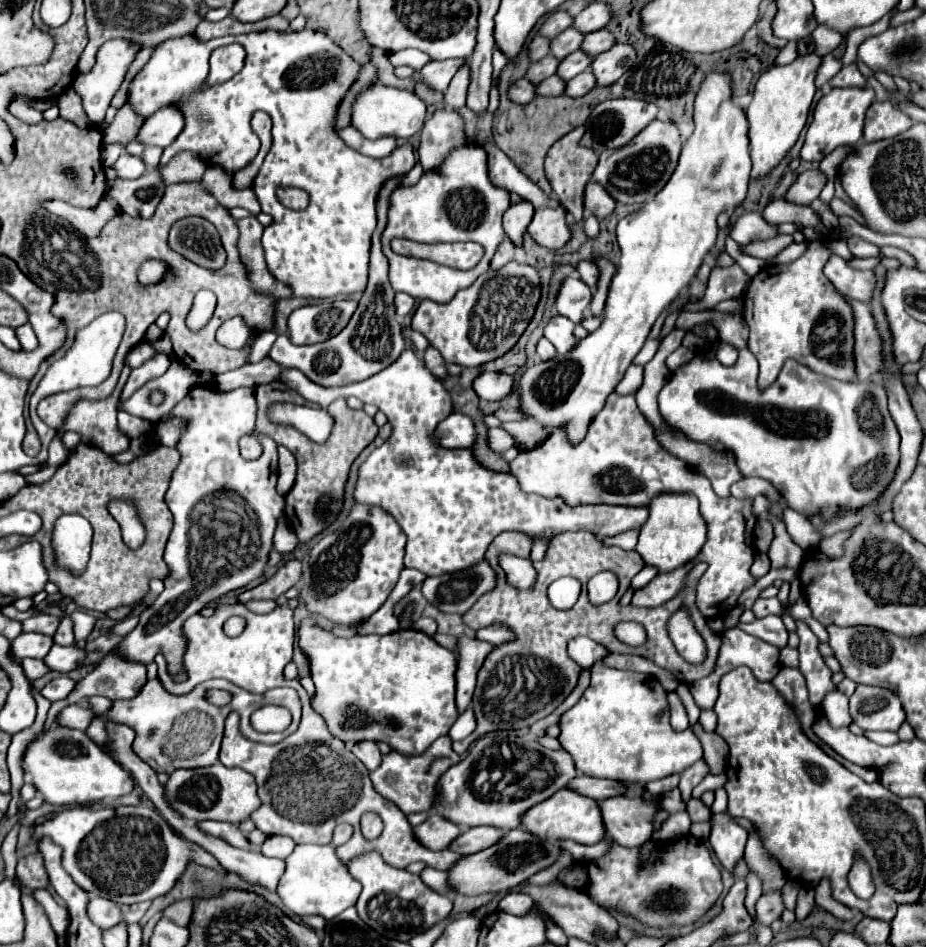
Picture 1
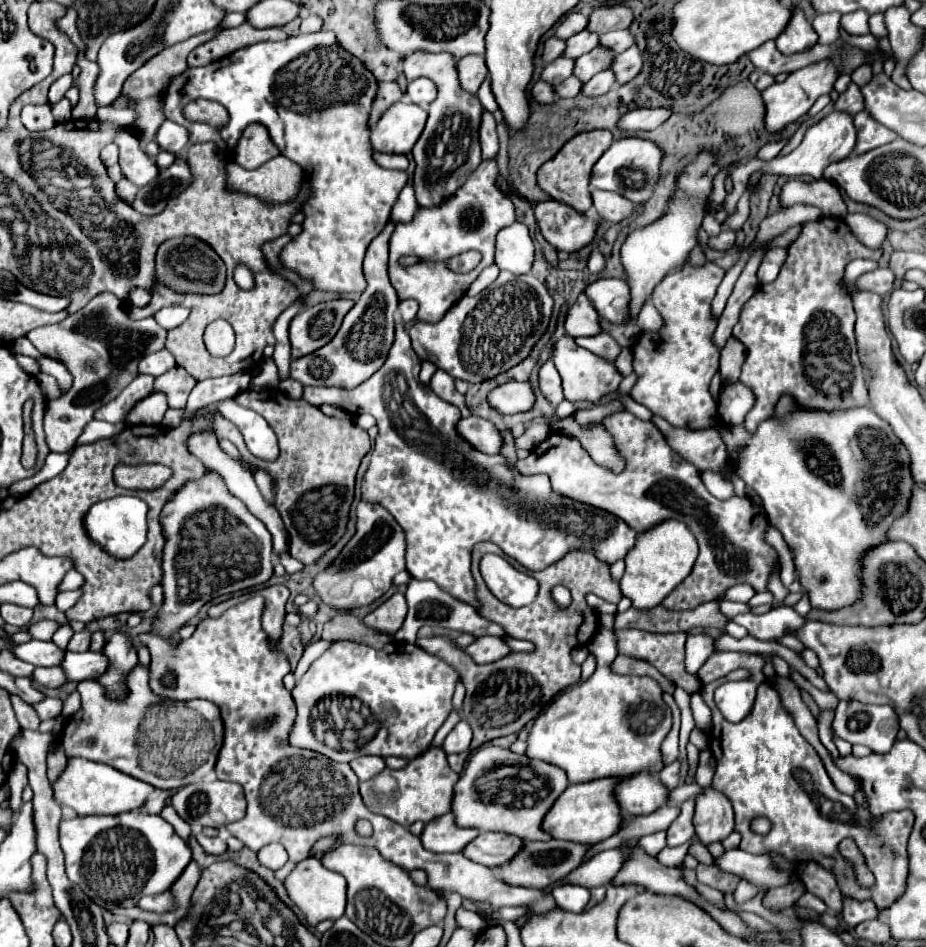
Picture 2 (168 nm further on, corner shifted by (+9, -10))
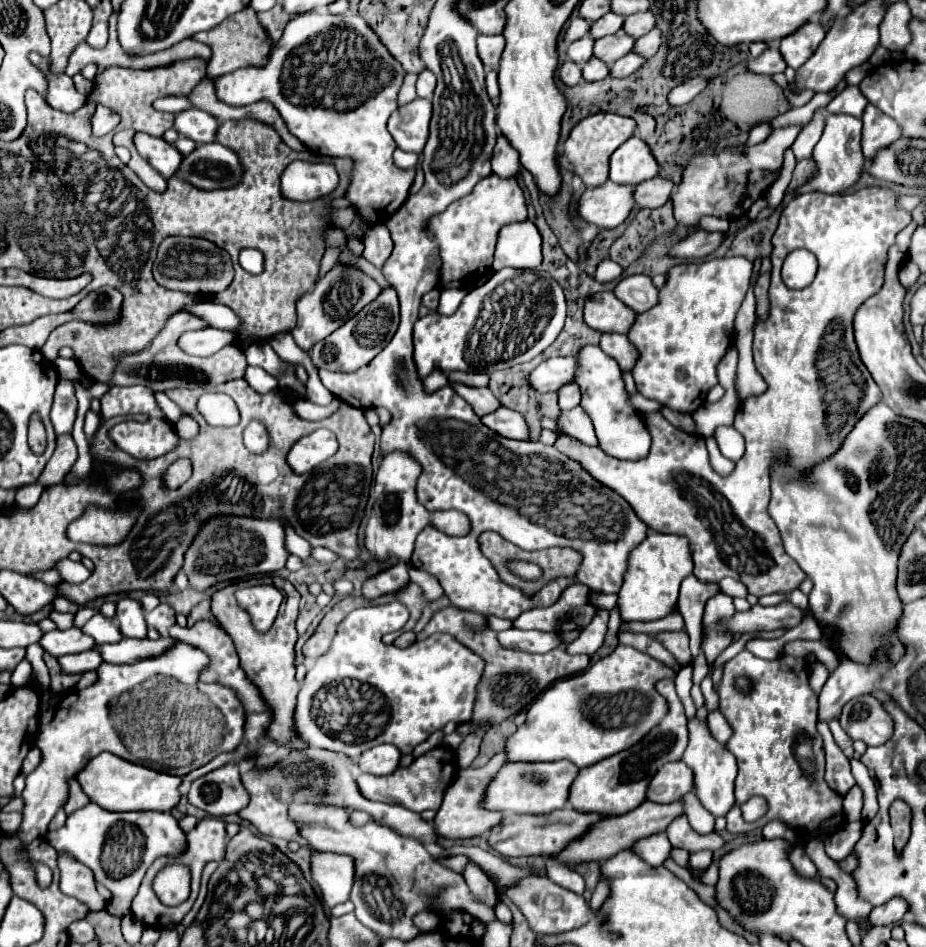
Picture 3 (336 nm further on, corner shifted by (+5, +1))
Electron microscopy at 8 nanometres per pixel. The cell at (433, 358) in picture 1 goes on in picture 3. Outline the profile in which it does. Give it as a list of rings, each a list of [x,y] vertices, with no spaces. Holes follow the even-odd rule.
[[[450,381],[450,387],[452,387],[460,397],[464,397],[464,399],[472,405],[474,413],[480,415],[480,417],[500,407],[500,405],[498,405],[498,399],[496,399],[496,397],[490,393],[490,389],[486,389],[486,387],[468,387],[468,385],[452,383],[452,381]]]

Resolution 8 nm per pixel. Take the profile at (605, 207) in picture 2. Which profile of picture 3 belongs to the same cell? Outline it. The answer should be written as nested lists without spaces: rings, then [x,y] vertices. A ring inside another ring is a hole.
[[[660,177],[642,181],[634,187],[634,203],[638,207],[662,207],[670,197],[672,187],[672,181],[664,181]]]

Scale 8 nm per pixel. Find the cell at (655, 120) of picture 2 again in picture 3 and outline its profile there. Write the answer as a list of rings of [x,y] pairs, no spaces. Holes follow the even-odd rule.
[[[694,79],[694,81],[686,81],[678,87],[674,87],[670,93],[668,93],[668,105],[670,107],[680,107],[680,105],[686,105],[690,103],[704,87],[706,87],[708,81],[702,81],[702,79]]]

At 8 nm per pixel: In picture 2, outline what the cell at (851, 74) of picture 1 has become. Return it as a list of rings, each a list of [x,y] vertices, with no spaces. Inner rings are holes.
[[[852,82],[852,84],[848,86],[848,90],[846,90],[844,94],[840,94],[840,98],[836,100],[834,108],[836,108],[838,112],[846,112],[846,114],[850,114],[850,116],[854,116],[854,114],[858,114],[860,110],[864,110],[864,98],[862,98],[860,88]]]

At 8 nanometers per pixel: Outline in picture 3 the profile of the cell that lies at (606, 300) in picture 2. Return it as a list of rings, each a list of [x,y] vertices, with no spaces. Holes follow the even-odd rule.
[[[630,275],[616,283],[614,295],[640,315],[656,303],[658,289],[652,285],[652,279],[648,275]]]

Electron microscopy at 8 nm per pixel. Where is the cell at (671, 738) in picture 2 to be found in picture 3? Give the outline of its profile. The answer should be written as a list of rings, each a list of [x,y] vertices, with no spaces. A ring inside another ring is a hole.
[[[672,679],[658,681],[656,689],[666,697],[670,707],[662,725],[654,729],[654,733],[648,733],[638,745],[634,745],[634,749],[626,749],[614,757],[608,757],[606,761],[580,769],[568,795],[568,805],[572,809],[580,813],[596,813],[602,817],[618,817],[618,815],[630,813],[646,799],[646,785],[650,777],[658,771],[658,767],[662,767],[668,761],[682,759],[682,753],[688,745],[688,727],[686,727],[682,701],[676,695]]]

